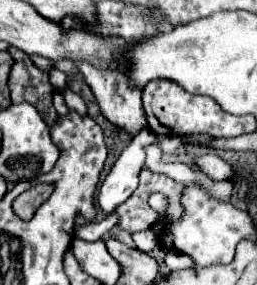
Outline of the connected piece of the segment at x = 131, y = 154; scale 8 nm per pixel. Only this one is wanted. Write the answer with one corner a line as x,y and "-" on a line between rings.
143,129
137,137
131,139
131,143
123,149
121,157
115,161
111,173
99,187
97,203
105,215
113,213
117,205
127,201
131,193
139,185
139,173
145,169
145,149
149,145
155,145
157,137
149,133
149,129

